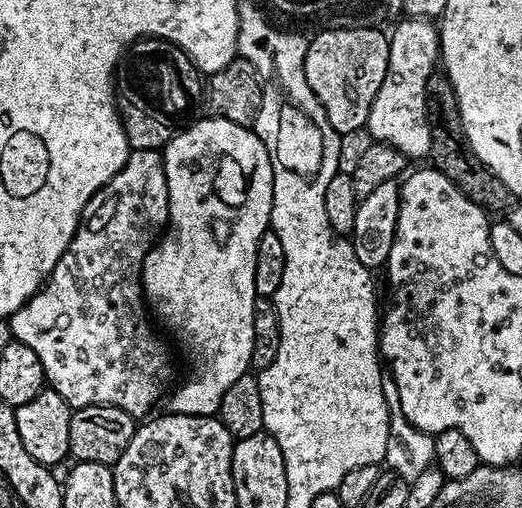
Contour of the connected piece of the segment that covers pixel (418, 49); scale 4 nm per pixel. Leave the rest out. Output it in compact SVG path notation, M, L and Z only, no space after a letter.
M404 17L389 34L389 64L365 127L374 141L397 148L407 159L426 159L431 153L431 129L427 123L427 97L425 88L429 76L436 73L441 58L439 28L430 18Z

